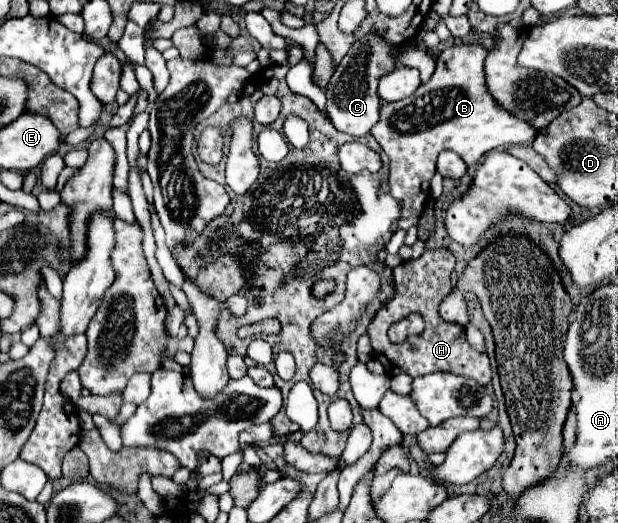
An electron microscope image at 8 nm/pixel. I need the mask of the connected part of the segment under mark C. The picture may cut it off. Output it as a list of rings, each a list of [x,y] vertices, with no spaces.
[[[367,35],[353,43],[353,47],[345,55],[345,59],[339,63],[339,67],[331,75],[331,81],[325,87],[329,119],[341,133],[349,133],[353,137],[363,137],[379,121],[379,109],[381,109],[381,105],[379,105],[381,99],[377,95],[379,77],[395,71],[397,57],[403,51],[405,51],[405,47],[385,45],[385,41],[381,41],[381,37],[377,37],[377,35]]]

